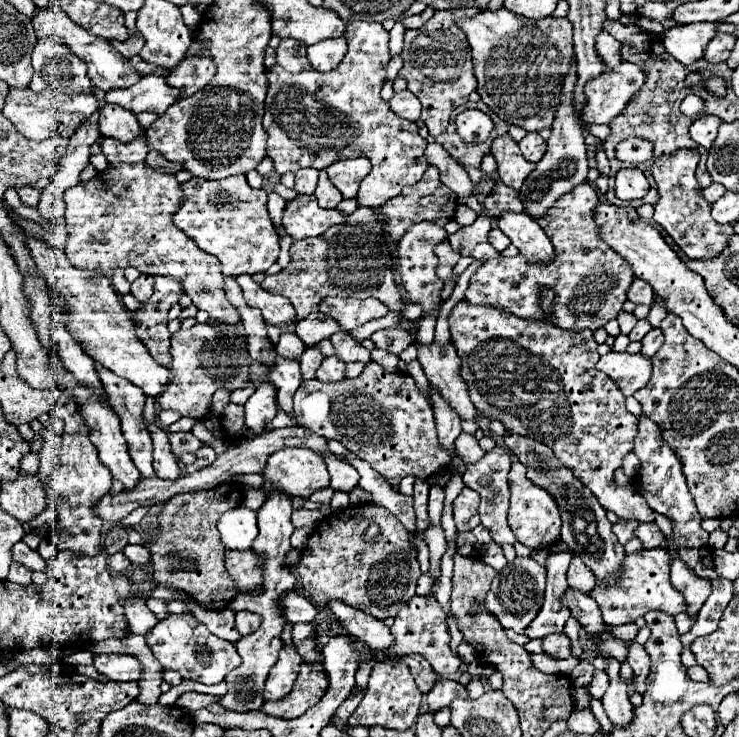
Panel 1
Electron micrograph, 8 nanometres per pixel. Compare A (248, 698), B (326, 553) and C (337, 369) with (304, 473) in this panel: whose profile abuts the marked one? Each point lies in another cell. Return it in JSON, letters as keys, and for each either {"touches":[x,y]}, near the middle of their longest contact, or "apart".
{"A":{"touches":[282,493]},"B":"apart","C":"apart"}

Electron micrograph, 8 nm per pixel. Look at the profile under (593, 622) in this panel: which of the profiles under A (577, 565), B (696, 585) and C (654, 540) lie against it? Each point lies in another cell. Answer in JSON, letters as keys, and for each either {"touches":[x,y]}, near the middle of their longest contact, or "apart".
{"A":{"touches":[578,590]},"B":"apart","C":"apart"}

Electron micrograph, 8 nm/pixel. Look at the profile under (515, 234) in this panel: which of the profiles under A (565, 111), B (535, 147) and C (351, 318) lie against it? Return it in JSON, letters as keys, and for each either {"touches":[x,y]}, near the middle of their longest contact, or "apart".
{"A":{"touches":[529,215]},"B":"apart","C":"apart"}

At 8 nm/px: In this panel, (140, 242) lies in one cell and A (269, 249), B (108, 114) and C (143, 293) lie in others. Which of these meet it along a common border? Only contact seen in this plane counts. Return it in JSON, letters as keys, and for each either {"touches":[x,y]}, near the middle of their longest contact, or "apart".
{"A":{"touches":[191,238]},"B":{"touches":[121,140]},"C":{"touches":[147,274]}}

